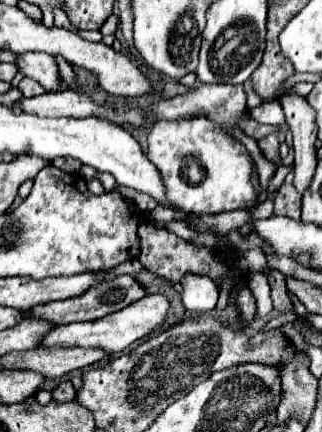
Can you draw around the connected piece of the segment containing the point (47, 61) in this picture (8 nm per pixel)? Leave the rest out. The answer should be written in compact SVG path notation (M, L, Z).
M26 52L26 54L20 56L18 70L24 76L40 82L46 92L60 92L60 90L64 90L62 80L60 80L58 64L56 64L54 56L50 56L50 54Z

